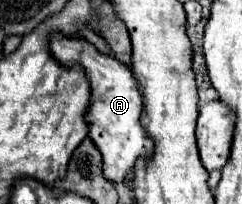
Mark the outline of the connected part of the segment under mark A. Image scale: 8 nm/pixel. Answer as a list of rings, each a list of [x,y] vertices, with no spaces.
[[[49,32],[49,46],[51,56],[61,66],[81,66],[87,72],[91,88],[91,102],[85,116],[85,122],[89,124],[89,138],[103,156],[103,174],[109,178],[109,182],[125,182],[125,176],[133,168],[135,160],[139,156],[153,154],[153,140],[147,136],[145,130],[141,130],[139,122],[143,98],[137,80],[133,78],[129,66],[99,52],[93,44],[89,44],[83,38],[73,40],[61,32]]]

